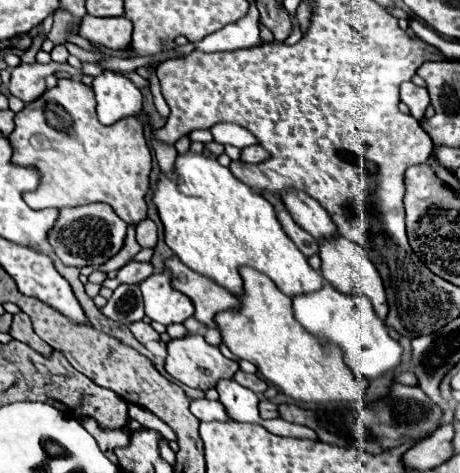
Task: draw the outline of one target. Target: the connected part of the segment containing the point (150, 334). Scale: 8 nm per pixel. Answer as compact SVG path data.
M135 322L135 324L131 324L129 326L129 330L131 330L131 334L141 342L141 344L147 344L147 342L159 342L159 334L151 328L151 324L147 324L147 322Z

